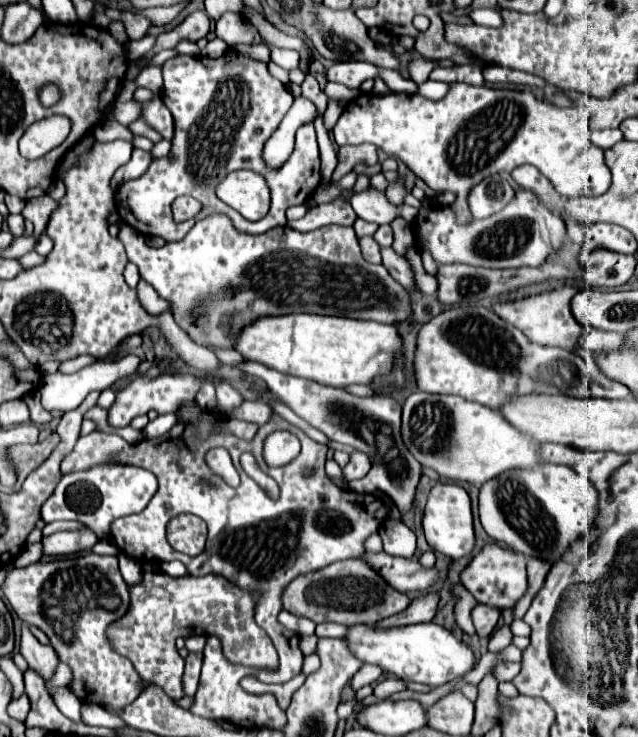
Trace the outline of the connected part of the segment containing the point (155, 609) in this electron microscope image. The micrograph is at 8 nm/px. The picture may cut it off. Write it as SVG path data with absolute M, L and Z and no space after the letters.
M163 572L143 574L143 582L129 586L129 612L109 626L107 634L113 648L135 664L135 670L145 682L161 686L171 698L185 696L183 673L185 660L175 650L175 638L193 634L217 634L223 642L223 652L231 662L245 666L277 666L277 651L265 631L254 620L255 600L249 592L239 590L223 576L185 576L171 578Z

